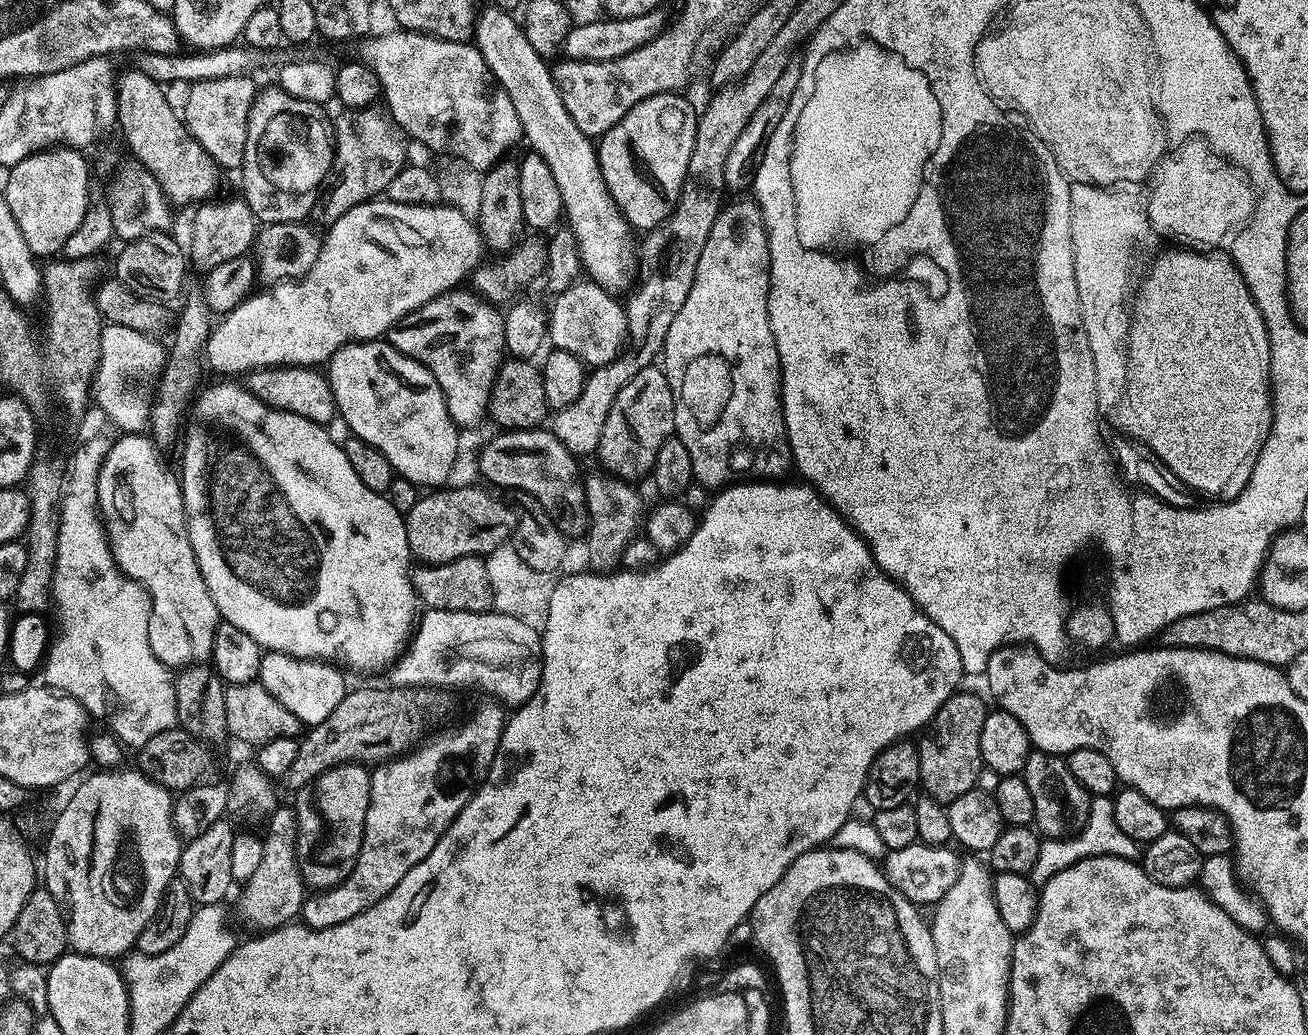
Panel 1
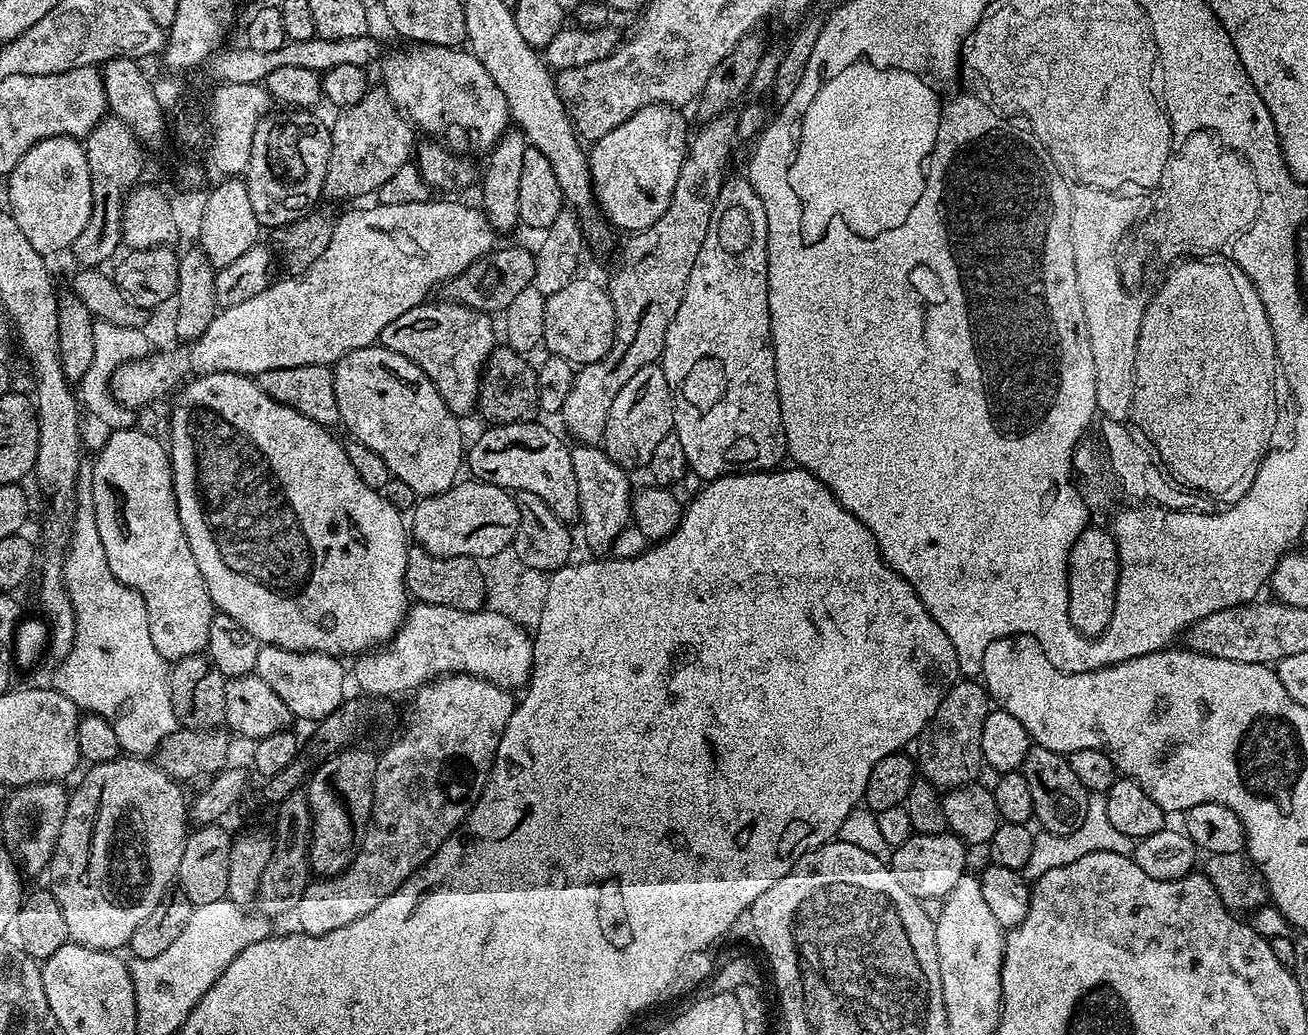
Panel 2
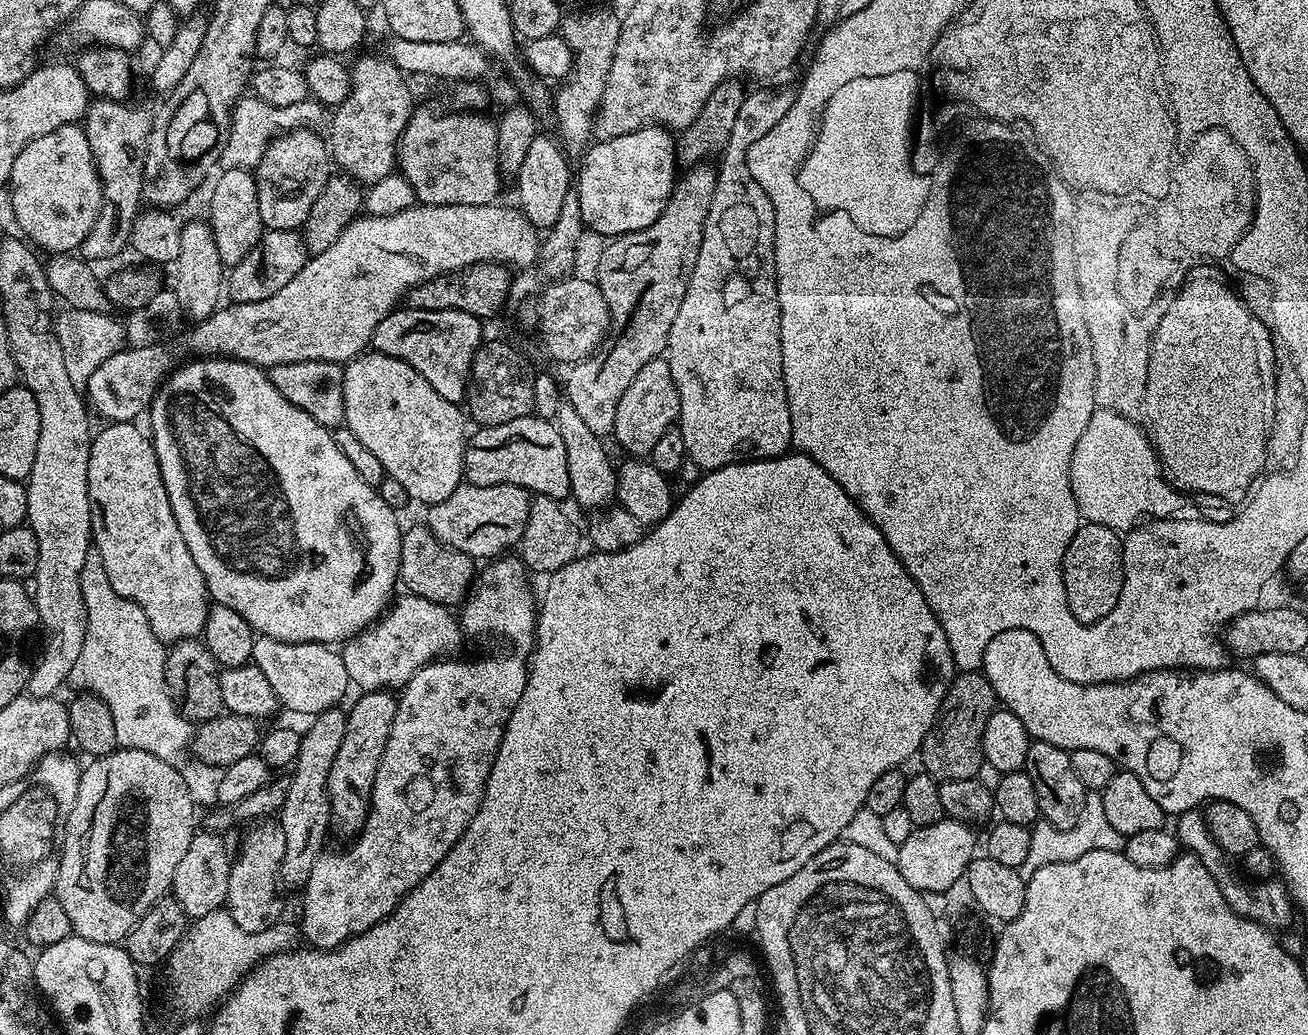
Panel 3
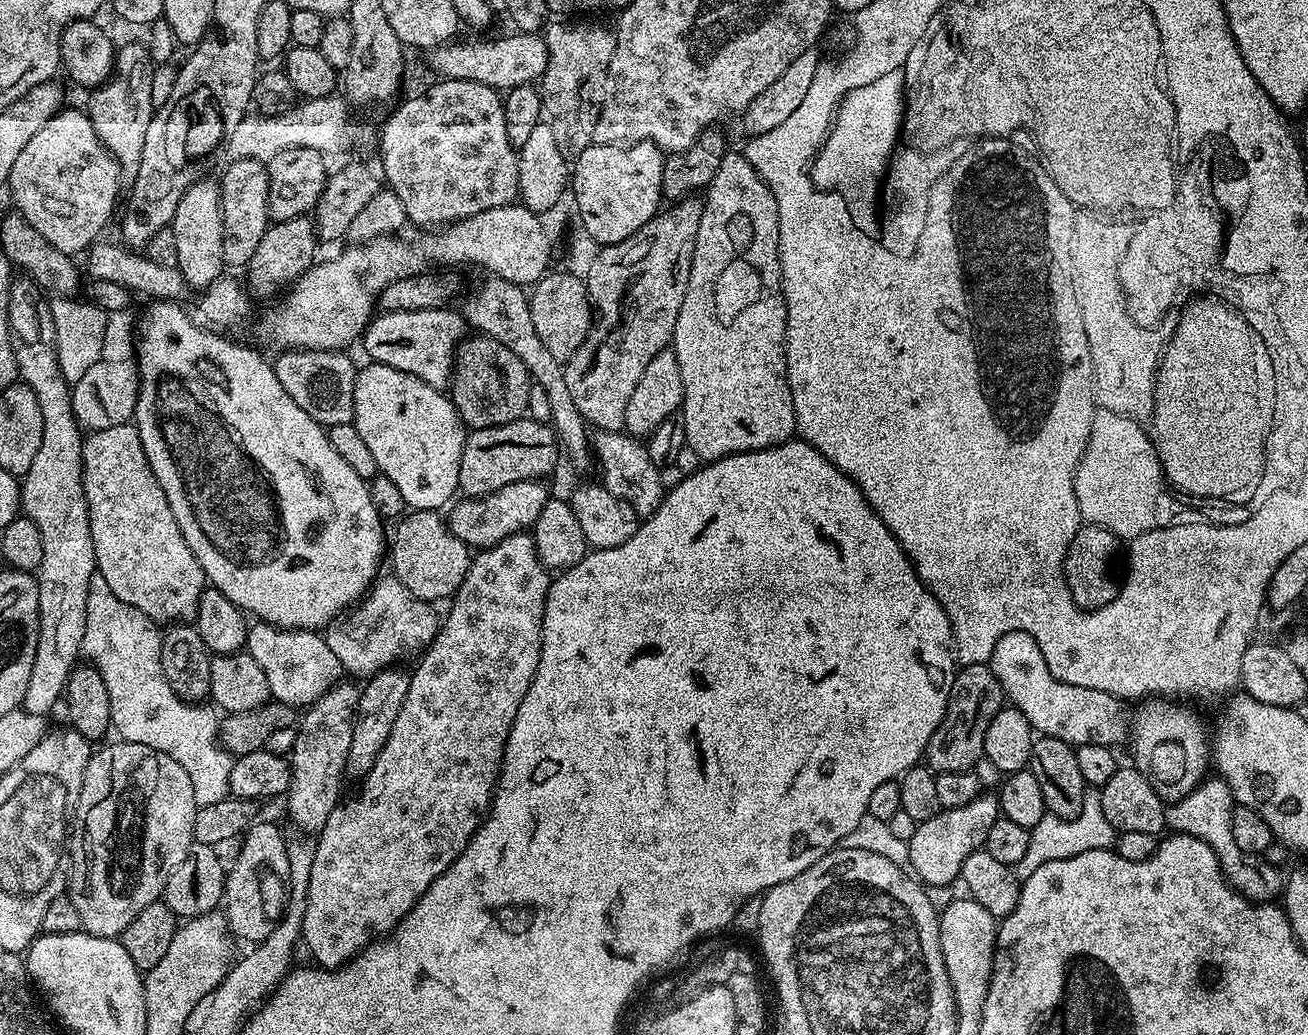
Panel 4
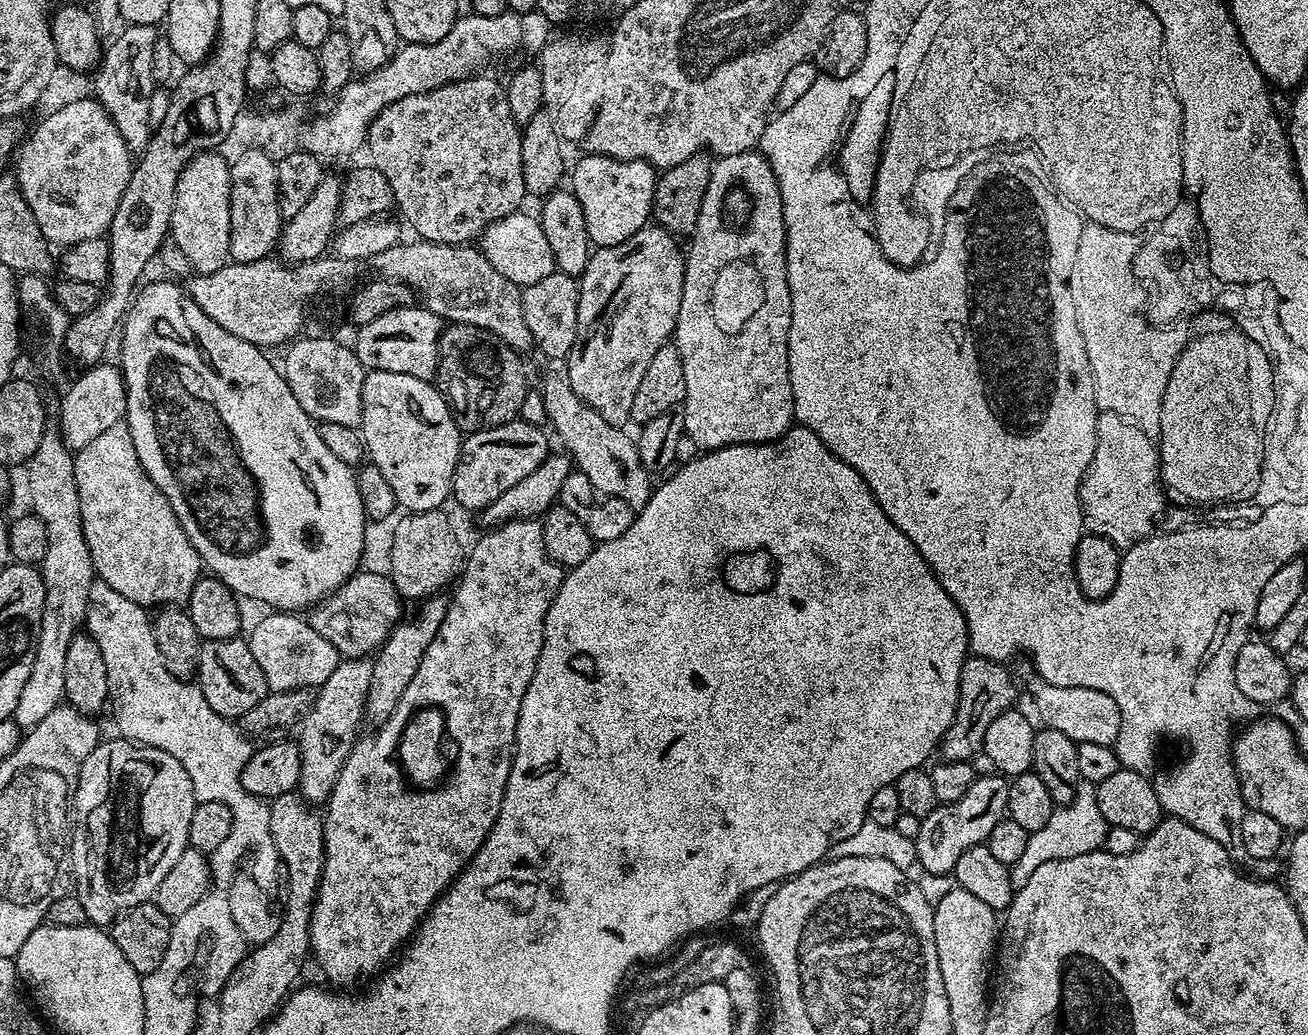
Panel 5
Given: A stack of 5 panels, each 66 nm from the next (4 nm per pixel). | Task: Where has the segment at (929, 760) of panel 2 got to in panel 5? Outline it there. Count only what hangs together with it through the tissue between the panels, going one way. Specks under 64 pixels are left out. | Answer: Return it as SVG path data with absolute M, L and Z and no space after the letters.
M969 655L962 666L960 675L960 693L958 706L954 714L954 722L946 730L944 739L938 745L938 752L944 760L971 762L978 753L984 751L984 739L990 722L998 718L998 714L1009 711L1016 700L1016 684L1007 672L1005 665L999 660L987 660L981 656Z

